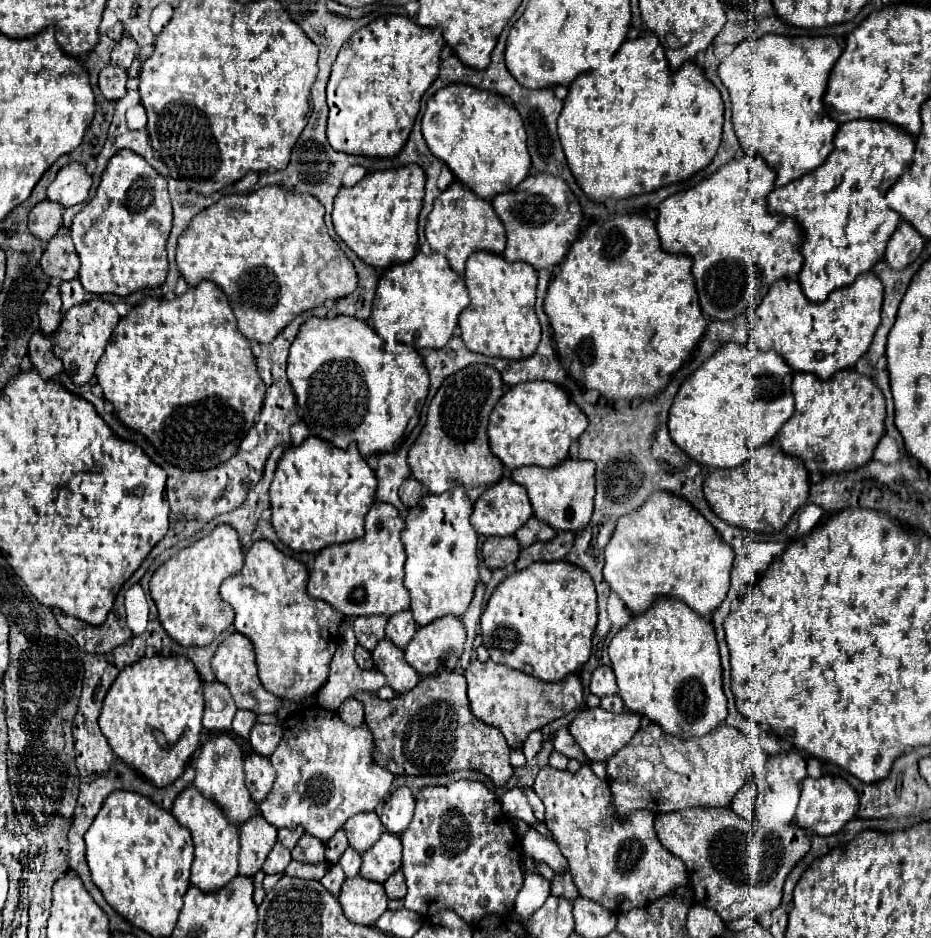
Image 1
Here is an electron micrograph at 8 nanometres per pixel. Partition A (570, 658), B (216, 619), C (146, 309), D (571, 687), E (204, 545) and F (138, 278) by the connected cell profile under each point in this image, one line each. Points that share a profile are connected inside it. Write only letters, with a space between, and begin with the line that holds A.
A
B E
C
D
F

